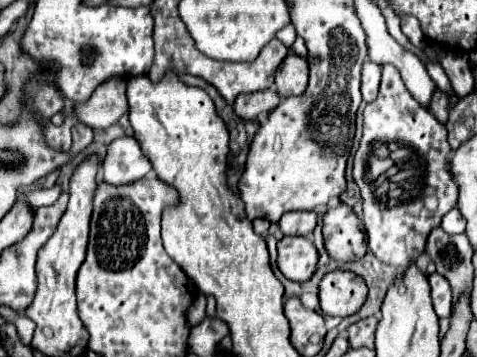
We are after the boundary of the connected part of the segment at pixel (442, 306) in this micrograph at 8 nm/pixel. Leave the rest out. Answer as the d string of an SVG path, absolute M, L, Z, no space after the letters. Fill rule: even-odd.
M432 273L428 277L428 281L430 281L430 287L432 287L432 305L434 305L434 311L439 317L439 337L442 340L449 327L452 291L450 291L450 283L446 283L446 279L442 279L442 275Z

